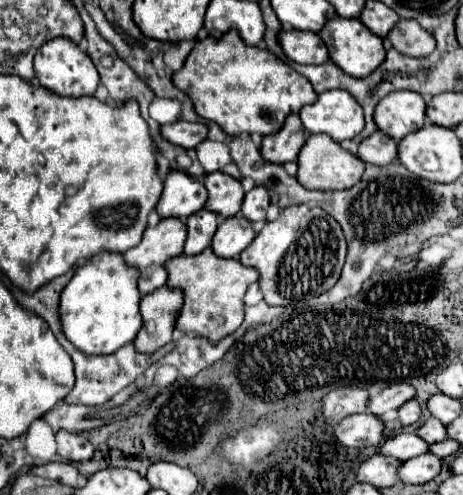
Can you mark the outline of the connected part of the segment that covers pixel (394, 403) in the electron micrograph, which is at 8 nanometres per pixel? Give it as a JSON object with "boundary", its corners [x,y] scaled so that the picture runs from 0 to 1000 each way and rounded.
{"boundary":[[[849,776],[840,784],[832,784],[827,792],[801,800],[797,808],[797,832],[810,836],[810,840],[823,840],[840,828],[857,828],[866,824],[866,816],[892,808],[901,800],[896,784],[888,776]]]}

